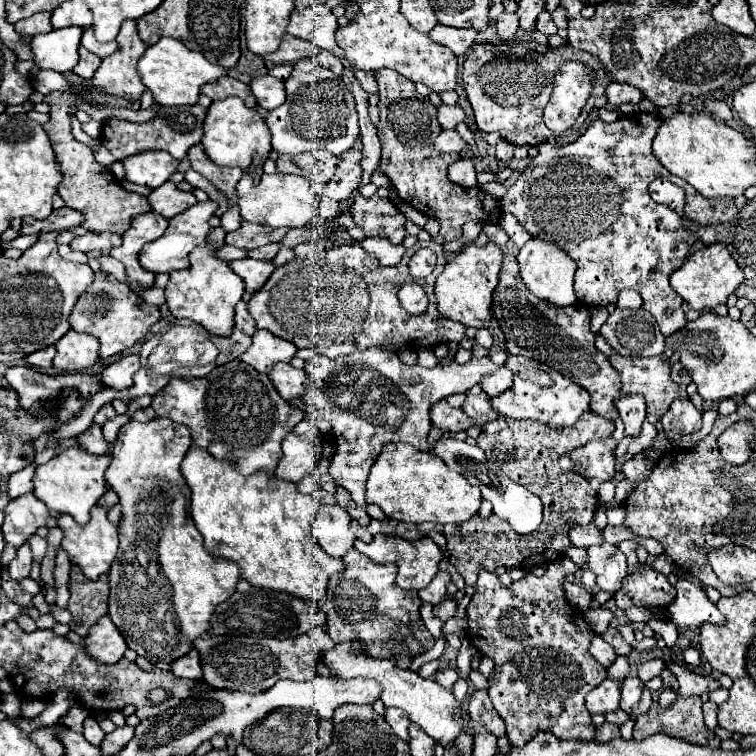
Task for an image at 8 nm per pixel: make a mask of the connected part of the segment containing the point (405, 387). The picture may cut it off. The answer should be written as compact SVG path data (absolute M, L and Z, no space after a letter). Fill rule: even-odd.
M381 348L351 354L347 360L329 360L317 354L311 362L307 362L309 386L303 394L303 404L309 418L319 416L321 412L321 416L331 422L337 452L331 458L329 474L339 486L351 492L359 506L365 508L367 502L363 488L381 446L389 442L407 442L415 450L429 450L427 434L431 430L429 412L433 404L451 394L467 392L473 384L479 384L485 374L495 370L497 364L493 364L487 356L473 358L467 364L457 364L451 360L449 364L437 364L427 370L417 364L407 366L395 352Z

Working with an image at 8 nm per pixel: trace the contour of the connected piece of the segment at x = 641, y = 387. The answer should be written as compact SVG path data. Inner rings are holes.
M667 348L663 354L659 354L659 356L649 356L649 358L623 358L623 356L619 356L619 354L615 354L615 356L611 356L609 358L609 362L611 362L611 366L619 372L619 376L621 376L621 392L623 394L643 394L645 396L645 400L647 400L647 412L649 414L653 414L653 416L657 416L657 418L661 418L665 412L667 412L667 408L669 408L669 404L673 402L673 400L677 400L677 398L687 398L687 394L685 394L685 388L683 386L679 386L679 384L675 384L673 380L671 380L671 376L669 376L669 372L671 372L671 368L669 368L669 364L667 364L667 360L669 360L669 356L673 354L673 350L671 348Z

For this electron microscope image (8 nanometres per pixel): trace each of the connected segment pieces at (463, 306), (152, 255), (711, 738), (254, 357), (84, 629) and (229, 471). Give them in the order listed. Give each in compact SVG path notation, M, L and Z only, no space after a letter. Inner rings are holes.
M487 242L485 246L465 246L457 252L437 276L435 282L435 298L437 308L443 316L457 320L465 326L487 328L491 322L491 294L499 282L499 270L503 262L503 250L495 242Z
M205 200L205 202L197 202L193 204L191 208L187 208L185 212L173 216L169 220L169 226L167 226L167 232L163 232L163 236L159 236L157 240L149 242L143 246L141 254L139 254L139 262L141 266L147 270L147 272L153 272L153 274L169 274L173 270L183 270L189 266L189 252L195 248L195 246L203 246L207 242L207 234L211 230L209 226L209 218L215 214L215 210L219 208L219 204L215 200Z
M653 692L653 704L649 712L635 718L635 728L633 728L635 740L643 740L651 734L663 732L687 740L691 744L711 746L715 742L715 746L719 746L719 738L703 722L703 712L701 712L703 702L699 696L689 696L689 698L679 696L675 704L669 708L661 708L657 700L659 692Z
M257 330L253 334L253 344L239 358L249 366L257 368L259 372L269 374L277 362L289 362L295 356L295 352L297 352L295 344L277 338L267 330Z
M71 564L69 572L69 612L73 616L71 630L79 636L87 636L89 630L97 624L101 616L107 614L107 600L109 600L109 576L103 574L99 580L87 580L83 572Z
M197 446L189 448L185 460L181 462L181 472L191 488L191 518L197 530L203 534L205 548L213 556L237 562L241 578L253 586L287 592L307 602L325 600L327 580L331 574L343 570L343 562L341 558L333 558L323 552L319 544L315 544L315 536L311 536L311 520L315 520L315 512L321 506L313 496L301 494L295 482L281 480L263 470L243 476L231 460L219 460Z

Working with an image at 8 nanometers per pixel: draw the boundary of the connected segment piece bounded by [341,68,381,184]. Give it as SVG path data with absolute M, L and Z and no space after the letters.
M345 70L343 72L343 82L351 88L353 96L355 96L355 102L357 102L357 112L359 112L359 126L361 126L361 138L363 138L363 160L360 164L363 166L363 182L361 184L367 184L369 182L369 176L377 170L377 164L379 164L379 158L381 158L381 142L379 142L379 136L377 136L377 128L371 124L369 120L369 92L363 92L363 88L359 86L359 80L355 80L355 74L353 70Z

